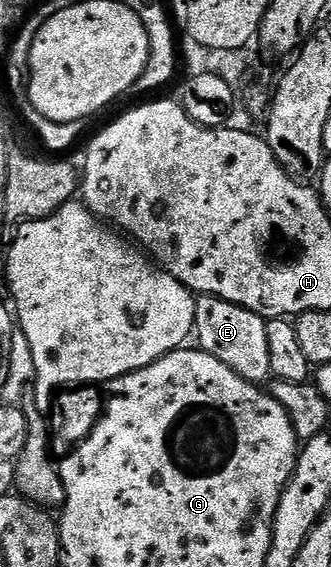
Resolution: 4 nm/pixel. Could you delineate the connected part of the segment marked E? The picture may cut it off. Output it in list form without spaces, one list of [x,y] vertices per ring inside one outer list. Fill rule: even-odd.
[[[199,295],[195,299],[193,335],[198,336],[197,347],[201,351],[212,354],[228,370],[232,370],[240,378],[250,384],[265,385],[271,379],[268,362],[268,330],[266,320],[239,304],[228,302],[219,296]]]

